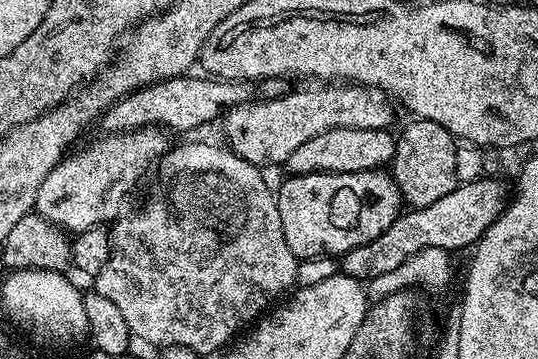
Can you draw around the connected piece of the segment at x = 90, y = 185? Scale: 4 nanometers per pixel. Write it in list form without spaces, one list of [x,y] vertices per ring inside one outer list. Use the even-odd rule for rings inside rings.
[[[156,126],[129,130],[127,134],[102,136],[99,142],[92,143],[79,154],[71,153],[63,158],[56,164],[56,168],[52,168],[52,172],[48,172],[48,176],[44,176],[44,184],[40,184],[40,192],[36,192],[34,210],[40,216],[44,216],[44,220],[48,220],[65,232],[77,232],[113,223],[123,213],[122,205],[131,193],[130,183],[140,182],[139,171],[149,171],[158,159],[165,156],[172,145],[172,138],[169,137],[171,138],[171,135],[165,129]]]

